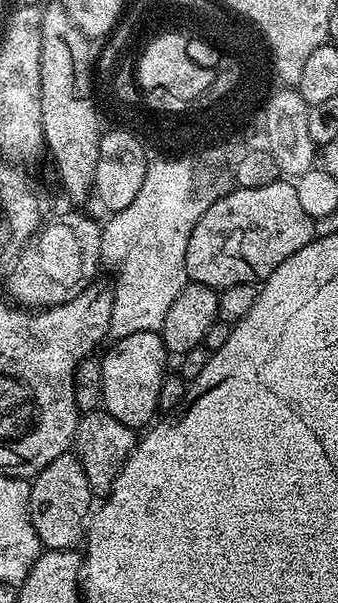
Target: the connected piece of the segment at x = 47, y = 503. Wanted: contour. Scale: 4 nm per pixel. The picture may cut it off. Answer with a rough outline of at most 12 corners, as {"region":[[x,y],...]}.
{"region":[[72,454],[30,483],[30,518],[48,550],[75,549],[94,508]]}

